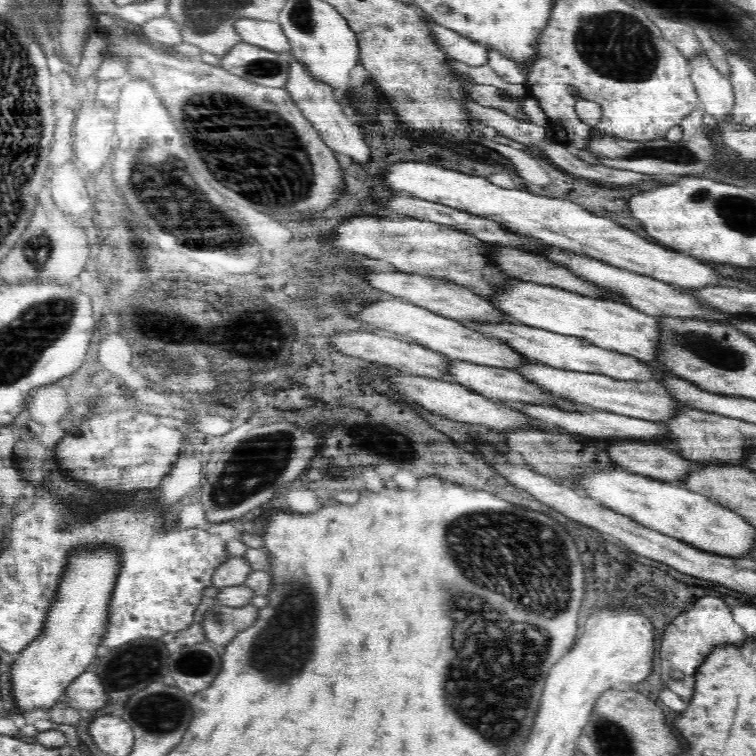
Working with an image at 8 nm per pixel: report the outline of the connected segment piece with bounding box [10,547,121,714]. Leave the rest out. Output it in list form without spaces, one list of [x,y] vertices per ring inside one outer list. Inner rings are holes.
[[[82,547],[67,558],[67,564],[40,636],[20,652],[20,658],[10,668],[12,697],[16,701],[13,708],[17,714],[30,708],[53,707],[67,686],[93,664],[96,650],[108,632],[108,606],[121,570],[120,549]]]

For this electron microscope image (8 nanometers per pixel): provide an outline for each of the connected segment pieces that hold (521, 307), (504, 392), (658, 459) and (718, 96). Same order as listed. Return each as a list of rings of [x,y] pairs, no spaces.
[[[511,278],[504,290],[500,294],[494,294],[486,298],[490,303],[496,305],[498,311],[504,313],[505,318],[518,324],[544,329],[550,332],[557,332],[559,335],[577,336],[580,339],[598,345],[600,348],[610,349],[611,351],[626,353],[644,362],[656,360],[656,352],[660,350],[660,327],[655,316],[647,315],[636,308],[632,308],[624,302],[614,302],[612,300],[592,298],[577,292],[570,292],[565,288],[556,288],[547,284],[536,284]]]
[[[452,359],[448,368],[450,369],[450,374],[442,376],[444,380],[461,384],[467,389],[476,391],[482,396],[496,399],[497,401],[517,404],[522,402],[527,402],[528,404],[551,404],[552,406],[557,406],[562,410],[569,410],[570,412],[580,412],[590,409],[587,405],[580,404],[564,397],[552,395],[552,393],[548,393],[544,391],[544,389],[540,389],[540,387],[536,386],[536,383],[532,383],[528,381],[528,379],[524,379],[520,373],[510,369],[474,364],[472,362],[464,362],[462,360],[456,361],[454,359]]]
[[[630,438],[612,440],[608,454],[623,470],[664,482],[682,483],[696,470],[693,461],[682,458],[669,447]]]
[[[704,50],[702,55],[688,62],[692,68],[690,78],[700,98],[702,110],[719,121],[730,119],[735,95],[729,79],[712,66]]]

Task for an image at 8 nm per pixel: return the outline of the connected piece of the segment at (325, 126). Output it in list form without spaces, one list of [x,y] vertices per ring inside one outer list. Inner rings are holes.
[[[292,54],[290,64],[290,72],[288,72],[288,82],[286,82],[285,90],[288,91],[292,103],[294,103],[312,123],[312,126],[318,131],[322,140],[335,152],[350,156],[360,165],[365,165],[372,160],[370,155],[370,145],[365,140],[365,134],[362,134],[362,128],[357,122],[346,114],[346,109],[335,102],[334,89],[329,84],[324,84],[315,78],[305,69],[302,62],[298,63]]]

